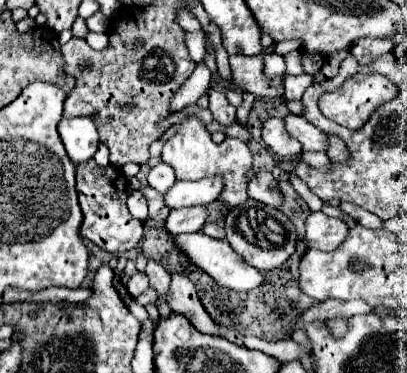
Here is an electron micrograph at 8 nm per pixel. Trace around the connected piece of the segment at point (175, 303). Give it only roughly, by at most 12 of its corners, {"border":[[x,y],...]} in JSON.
{"border":[[172,274],[168,302],[196,330],[212,336],[220,326],[200,304],[194,284]]}

